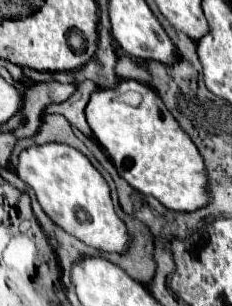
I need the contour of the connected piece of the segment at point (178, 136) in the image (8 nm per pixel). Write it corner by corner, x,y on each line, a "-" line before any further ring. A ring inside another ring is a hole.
123,79
115,89
97,89
85,115
97,143
133,189
155,197
173,211
191,213
209,205
209,175
203,157
151,87

